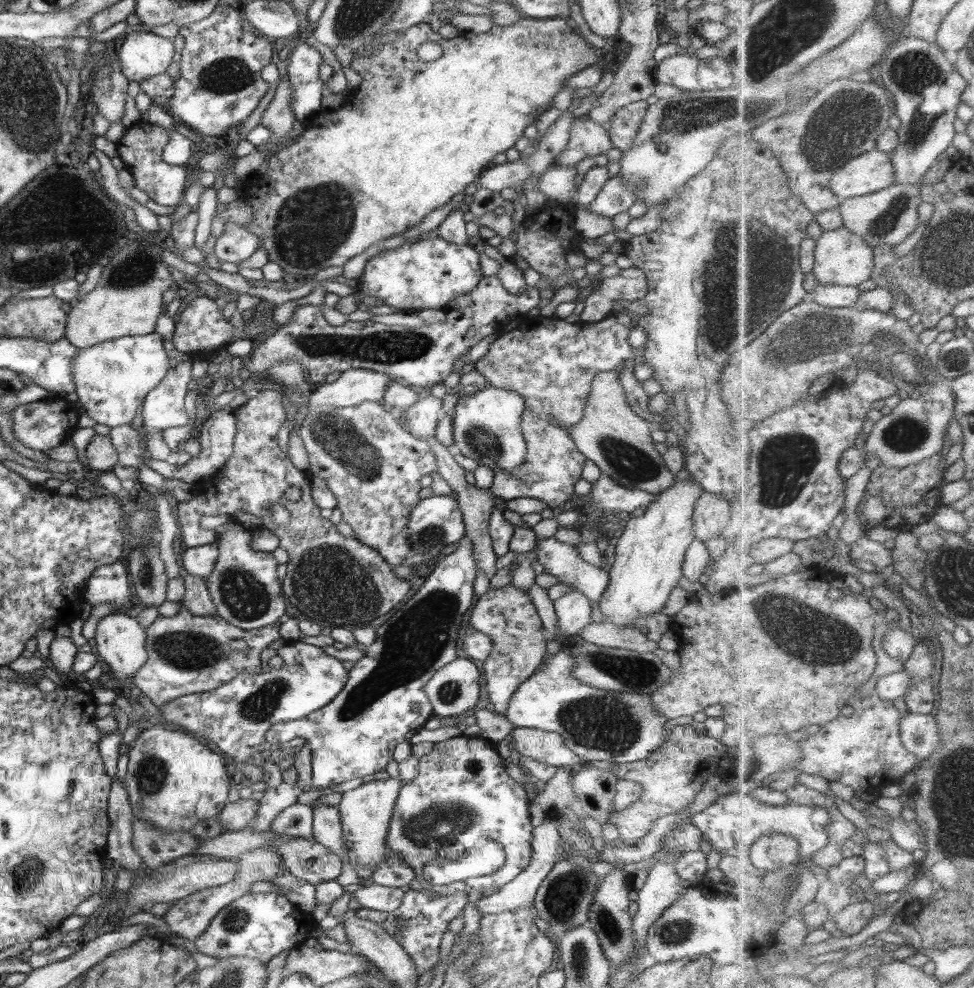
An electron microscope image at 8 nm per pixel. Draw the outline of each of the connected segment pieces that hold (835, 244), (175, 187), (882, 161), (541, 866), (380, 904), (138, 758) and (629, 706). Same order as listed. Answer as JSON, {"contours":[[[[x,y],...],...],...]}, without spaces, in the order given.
{"contours":[[[[844,226],[841,229],[825,229],[818,241],[815,272],[818,282],[825,285],[860,286],[874,278],[876,271],[875,246],[870,245],[862,236]]],[[[138,120],[130,127],[122,138],[116,142],[118,147],[118,157],[122,159],[134,180],[135,186],[147,192],[149,198],[162,204],[162,206],[175,206],[183,198],[184,187],[186,187],[186,165],[173,166],[166,163],[163,159],[163,149],[170,141],[170,130],[162,126],[148,123],[144,120]]],[[[875,149],[854,158],[833,176],[833,189],[842,200],[890,188],[898,180],[892,155]]],[[[553,811],[547,812],[544,822],[539,826],[533,827],[532,860],[530,860],[530,864],[514,880],[507,882],[506,886],[499,887],[499,890],[495,891],[494,894],[489,894],[476,900],[474,906],[480,910],[480,914],[486,915],[513,911],[520,907],[530,907],[533,904],[538,888],[540,888],[542,881],[548,876],[548,873],[554,868],[554,864],[558,860],[560,844],[558,828],[559,824],[557,823],[556,813]]],[[[372,882],[361,883],[349,889],[351,898],[358,900],[362,908],[376,910],[383,913],[394,912],[404,898],[400,888],[382,886]]],[[[161,723],[143,725],[138,736],[128,749],[128,773],[124,776],[129,803],[133,815],[146,819],[164,831],[188,831],[194,828],[198,821],[215,820],[224,805],[229,802],[229,778],[224,767],[222,756],[210,750],[206,743],[184,730],[175,730]]],[[[563,642],[562,650],[544,660],[544,666],[514,691],[505,717],[515,727],[560,734],[564,744],[581,758],[583,765],[589,765],[593,760],[631,763],[658,752],[666,740],[664,726],[668,719],[654,707],[652,695],[588,686],[570,674],[569,643]]]]}

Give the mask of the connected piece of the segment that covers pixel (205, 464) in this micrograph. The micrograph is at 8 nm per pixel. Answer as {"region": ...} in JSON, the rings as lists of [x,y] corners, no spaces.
{"region":[[[217,408],[210,413],[209,418],[201,426],[198,437],[200,442],[198,456],[192,457],[190,461],[181,466],[179,464],[170,464],[166,460],[156,460],[146,453],[146,449],[142,448],[142,460],[144,460],[146,467],[150,467],[166,479],[174,478],[193,484],[206,482],[224,466],[228,457],[231,457],[232,453],[234,453],[234,437],[236,433],[237,422],[234,412],[229,408]]]}

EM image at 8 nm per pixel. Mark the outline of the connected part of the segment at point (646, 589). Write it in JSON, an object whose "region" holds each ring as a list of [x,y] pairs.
{"region":[[[682,473],[675,477],[674,484],[667,490],[657,495],[657,498],[646,508],[644,515],[630,520],[624,525],[624,532],[616,542],[616,558],[612,569],[609,572],[609,584],[605,588],[604,594],[598,600],[599,608],[605,615],[604,621],[610,621],[618,626],[634,627],[630,624],[633,620],[642,620],[652,613],[659,613],[670,599],[672,588],[678,586],[678,581],[683,576],[682,564],[686,550],[695,540],[693,532],[693,515],[696,502],[701,498],[705,491],[698,481],[689,474]]]}

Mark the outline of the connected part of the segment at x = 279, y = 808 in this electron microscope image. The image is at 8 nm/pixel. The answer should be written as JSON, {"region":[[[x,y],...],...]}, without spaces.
{"region":[[[297,782],[295,784],[278,784],[276,787],[268,787],[264,795],[258,800],[259,806],[254,825],[251,830],[256,832],[269,832],[272,820],[286,810],[288,806],[298,803],[298,796],[304,792]]]}

